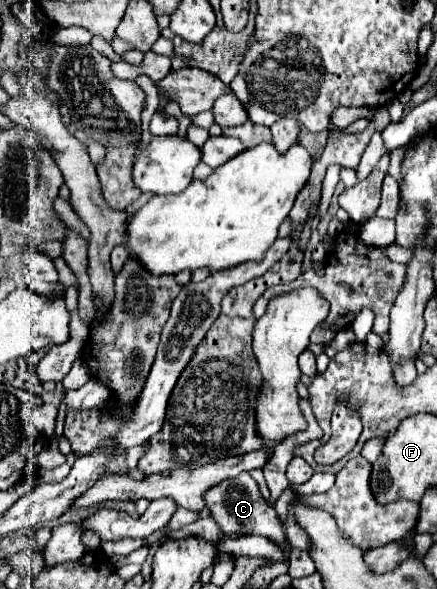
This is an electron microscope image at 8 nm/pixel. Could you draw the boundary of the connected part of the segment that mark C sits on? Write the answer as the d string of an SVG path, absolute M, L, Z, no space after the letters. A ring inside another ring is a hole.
M240 473L234 479L222 481L220 485L208 489L208 493L204 495L206 505L212 511L212 519L218 523L220 531L230 537L232 533L244 533L244 535L262 535L268 537L274 545L278 545L282 551L290 551L290 545L286 541L284 535L284 527L280 523L280 517L276 513L276 509L262 497L258 483L248 475L248 473Z

